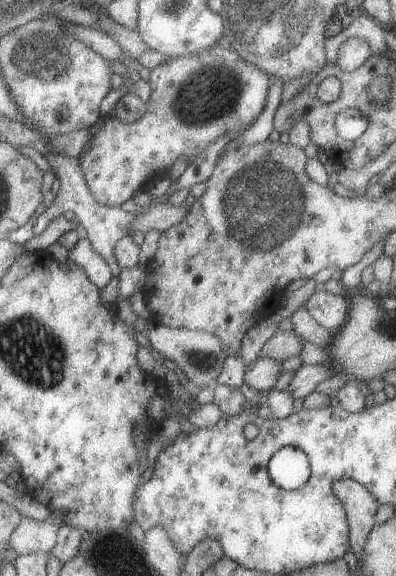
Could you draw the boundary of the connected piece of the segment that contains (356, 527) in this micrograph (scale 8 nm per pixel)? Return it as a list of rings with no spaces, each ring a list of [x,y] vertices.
[[[336,480],[332,488],[347,512],[350,547],[354,550],[357,559],[362,560],[362,552],[370,531],[375,527],[375,515],[380,504],[358,481]]]

